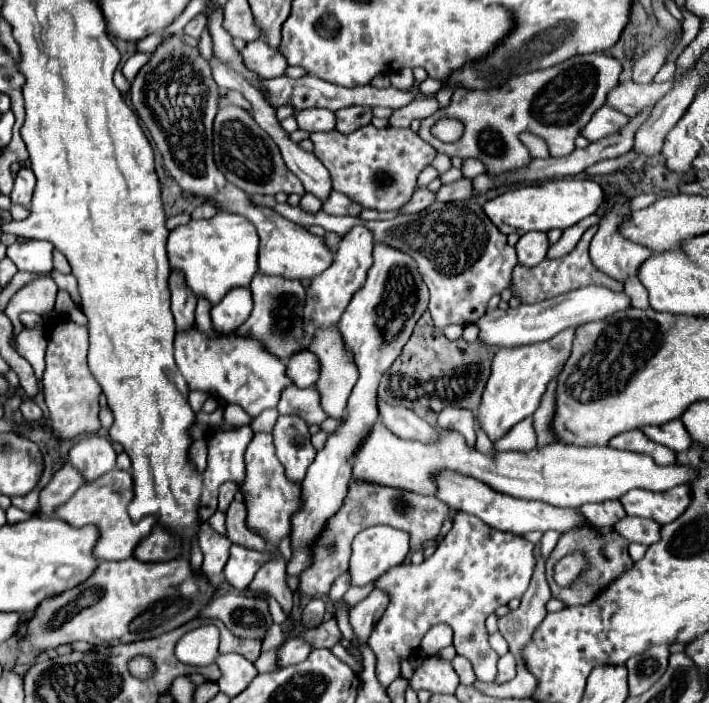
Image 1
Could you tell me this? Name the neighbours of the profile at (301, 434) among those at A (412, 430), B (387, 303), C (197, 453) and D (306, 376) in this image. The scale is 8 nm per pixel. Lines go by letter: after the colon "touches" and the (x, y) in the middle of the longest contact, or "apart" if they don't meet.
A: apart
B: touches (308, 466)
C: apart
D: apart

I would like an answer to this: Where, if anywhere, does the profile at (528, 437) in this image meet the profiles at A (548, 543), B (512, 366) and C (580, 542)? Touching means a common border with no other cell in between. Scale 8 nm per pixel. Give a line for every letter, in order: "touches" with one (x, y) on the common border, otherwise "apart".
A: apart
B: touches (512, 427)
C: apart

